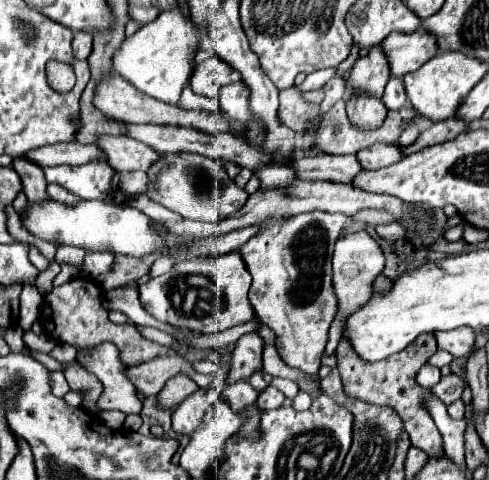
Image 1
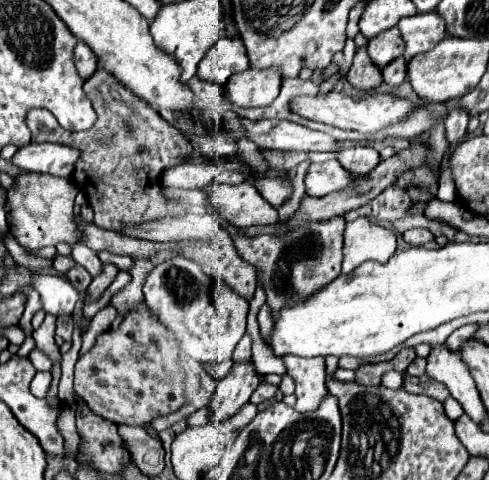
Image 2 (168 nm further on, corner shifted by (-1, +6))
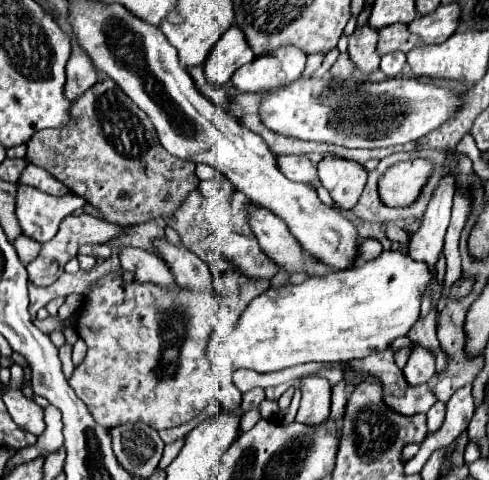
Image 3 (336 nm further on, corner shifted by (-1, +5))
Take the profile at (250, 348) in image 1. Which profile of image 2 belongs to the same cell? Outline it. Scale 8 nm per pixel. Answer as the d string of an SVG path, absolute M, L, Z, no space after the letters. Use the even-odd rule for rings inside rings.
M236 364L232 374L218 382L214 398L208 406L210 422L226 422L232 418L248 400L254 388L260 384L254 364Z

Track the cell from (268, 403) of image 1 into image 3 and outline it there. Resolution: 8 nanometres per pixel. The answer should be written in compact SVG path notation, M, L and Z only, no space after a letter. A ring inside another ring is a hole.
M262 387L250 389L250 391L246 391L246 393L242 395L242 409L244 409L244 411L256 409L264 399L266 399L266 395L264 395L264 389L262 389Z

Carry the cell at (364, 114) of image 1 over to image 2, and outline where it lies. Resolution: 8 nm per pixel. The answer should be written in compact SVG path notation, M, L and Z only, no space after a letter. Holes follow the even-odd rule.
M366 48L356 50L356 56L354 56L352 66L346 74L346 80L362 92L370 92L370 90L376 90L380 86L382 72L380 72L380 68L376 68L372 64L372 58L368 56Z

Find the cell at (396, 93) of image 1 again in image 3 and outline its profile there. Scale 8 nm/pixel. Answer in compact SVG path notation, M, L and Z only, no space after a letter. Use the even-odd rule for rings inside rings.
M390 53L388 57L382 57L380 69L386 73L386 77L396 77L404 69L406 55L404 53Z

